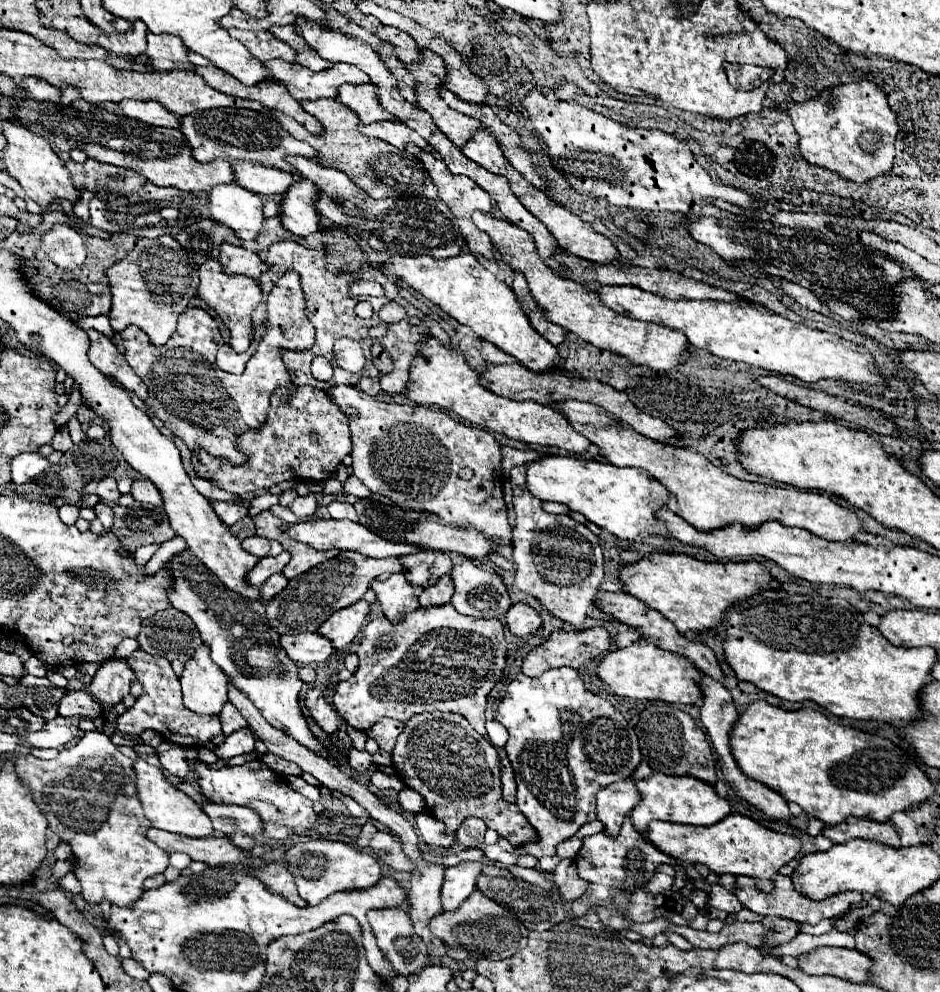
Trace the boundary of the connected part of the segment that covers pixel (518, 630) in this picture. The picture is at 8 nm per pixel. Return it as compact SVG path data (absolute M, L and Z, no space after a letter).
M524 603L512 605L506 613L506 627L516 637L534 635L540 629L540 625L542 625L542 621L540 621L538 613L532 607L524 605Z

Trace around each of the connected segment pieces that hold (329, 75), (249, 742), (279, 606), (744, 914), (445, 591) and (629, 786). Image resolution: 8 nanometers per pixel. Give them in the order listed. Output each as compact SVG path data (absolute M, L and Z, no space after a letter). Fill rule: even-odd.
M272 59L266 63L272 77L282 81L290 95L298 101L316 101L322 97L336 97L342 83L368 83L368 75L352 65L334 65L324 71L310 71L296 63L284 63L282 59Z
M244 727L244 729L240 729L240 731L232 733L230 737L226 737L222 745L214 747L214 753L218 755L218 759L228 761L228 759L232 759L232 757L236 757L236 755L250 753L250 751L254 749L254 741L256 741L256 739L254 739L252 731L250 731L248 727Z
M342 551L338 557L312 567L296 579L290 579L286 589L282 589L274 599L266 603L266 617L270 627L278 633L314 633L334 611L360 601L378 575L398 571L400 559L372 559L360 553Z
M742 909L740 913L736 915L730 915L726 921L724 921L724 929L720 933L708 933L708 931L694 931L690 927L680 927L680 925L674 925L670 923L668 919L664 917L658 917L654 919L652 923L642 923L640 927L632 927L634 931L642 933L644 937L648 939L654 939L654 935L658 933L664 933L664 931L672 931L684 939L688 939L694 947L702 947L702 949L716 949L716 947L724 947L728 943L748 943L750 947L756 947L756 949L768 949L768 947L776 947L776 945L782 945L782 943L788 943L796 937L798 933L798 925L792 923L790 919L780 919L780 917L762 917L762 915L756 915L748 909Z
M448 575L440 577L440 581L428 589L424 589L424 593L420 595L420 607L428 609L428 607L438 607L438 605L446 605L452 599L452 579Z
M628 777L620 783L612 783L596 795L596 819L604 823L604 831L612 837L620 833L624 817L636 807L640 795L636 793L636 783Z

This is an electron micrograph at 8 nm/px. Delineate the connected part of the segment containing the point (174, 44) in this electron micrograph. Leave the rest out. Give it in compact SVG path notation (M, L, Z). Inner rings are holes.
M148 33L148 71L192 71L192 63L188 61L188 49L174 35L154 35Z

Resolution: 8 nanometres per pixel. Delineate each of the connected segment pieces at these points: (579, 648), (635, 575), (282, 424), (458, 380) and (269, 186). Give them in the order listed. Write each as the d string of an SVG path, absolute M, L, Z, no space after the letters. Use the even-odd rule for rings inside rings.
M592 627L592 629L586 629L586 631L554 631L544 645L536 647L534 651L530 651L530 655L526 657L524 665L522 665L522 673L530 675L530 677L536 677L536 675L542 675L544 671L548 669L554 669L554 667L572 667L572 669L578 669L582 667L584 663L592 661L594 657L606 653L610 649L612 641L610 641L610 635L604 627Z
M652 553L636 563L624 563L618 571L618 579L626 587L626 593L638 597L648 607L660 611L670 619L678 633L706 631L720 623L724 609L732 603L748 599L774 581L768 569L756 561L748 563L708 563L698 561L686 553Z
M294 385L278 387L272 393L272 397L270 397L270 411L268 411L266 423L260 429L256 429L256 431L246 431L246 433L238 435L234 443L236 443L236 449L242 451L244 457L246 457L246 461L242 465L234 465L228 459L214 457L214 455L210 455L204 449L192 451L194 473L198 477L214 483L216 487L228 491L228 493L254 493L256 489L268 489L270 485L282 483L282 481L320 481L322 483L322 481L326 481L326 479L336 475L336 467L352 451L348 419L332 403L332 399L328 397L326 391L314 389L314 387L308 387L308 385L302 385L302 387L294 387ZM288 391L292 391L292 399L290 399L288 405L282 405L280 397L286 395Z
M428 339L420 355L412 359L410 379L402 393L406 395L406 399L414 401L416 405L438 405L442 409L454 411L460 419L480 429L496 431L510 439L544 445L544 447L560 447L578 455L586 453L590 447L588 439L584 439L580 433L570 429L564 415L560 415L550 405L538 405L534 401L510 401L492 395L490 391L484 391L484 387L480 387L478 383L478 371L470 369L466 359L458 351L440 345L438 339Z
M234 161L232 171L234 181L256 195L282 195L294 181L294 177L286 171L264 167L250 161Z

